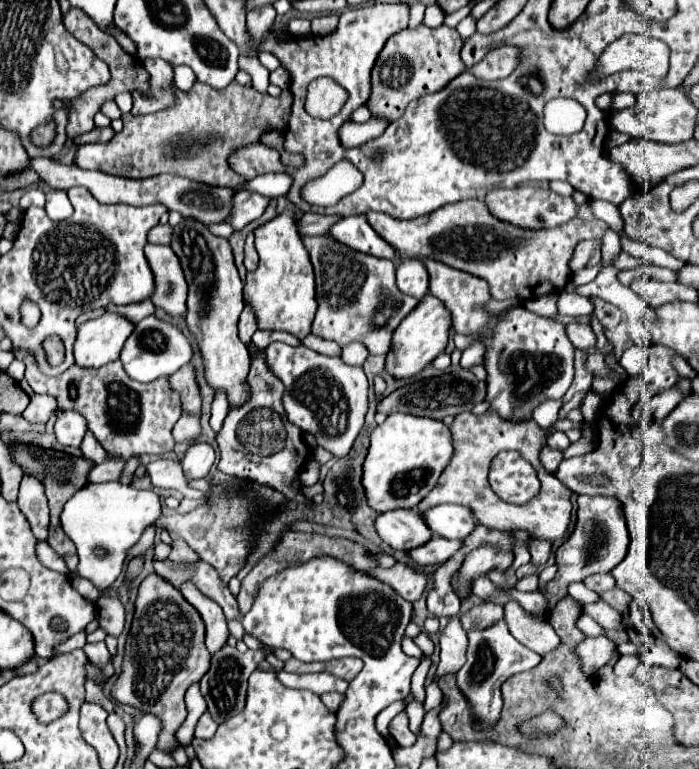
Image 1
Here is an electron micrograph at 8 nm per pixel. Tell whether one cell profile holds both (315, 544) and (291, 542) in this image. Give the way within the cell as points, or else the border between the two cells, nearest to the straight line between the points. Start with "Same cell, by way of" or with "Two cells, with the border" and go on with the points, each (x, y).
Same cell, by way of (302, 545)

